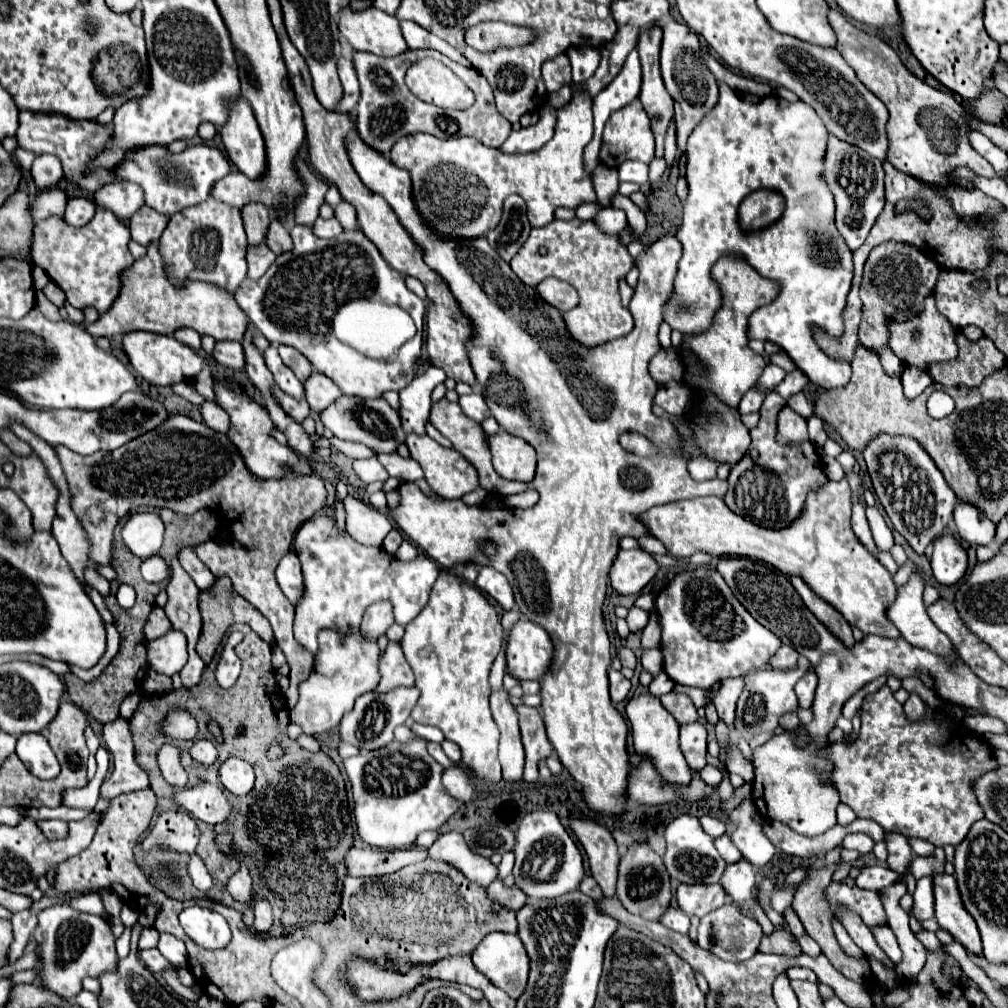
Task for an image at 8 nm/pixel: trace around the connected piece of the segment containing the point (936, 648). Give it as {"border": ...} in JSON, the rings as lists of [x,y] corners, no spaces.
{"border":[[[914,572],[904,586],[898,586],[898,596],[888,608],[888,618],[902,632],[902,638],[912,646],[940,656],[950,656],[954,652],[952,642],[936,628],[936,624],[932,624],[930,616],[926,614],[922,598],[924,586],[926,582],[918,572]]]}

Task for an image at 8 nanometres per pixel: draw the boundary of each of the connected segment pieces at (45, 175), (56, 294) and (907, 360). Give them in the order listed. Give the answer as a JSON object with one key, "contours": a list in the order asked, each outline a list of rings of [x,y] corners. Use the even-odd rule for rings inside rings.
{"contours":[[[[44,154],[44,156],[38,156],[32,164],[32,178],[36,182],[36,186],[40,190],[48,190],[48,188],[56,188],[62,178],[64,178],[64,172],[62,172],[62,166],[60,166],[60,160],[56,156],[50,156],[50,154]]],[[[52,280],[42,288],[42,292],[44,292],[44,296],[46,296],[50,302],[54,302],[58,308],[60,308],[60,306],[64,304],[64,300],[66,300],[66,298],[64,298],[64,292],[62,292]]],[[[930,296],[928,300],[924,300],[924,310],[916,316],[910,316],[908,320],[887,320],[886,326],[890,332],[888,345],[896,356],[900,356],[900,360],[908,366],[918,366],[918,368],[928,368],[928,364],[934,362],[946,362],[953,360],[958,355],[958,347],[954,342],[956,332],[952,330],[950,322],[936,310],[934,306],[934,296]],[[918,328],[920,330],[920,342],[914,342],[912,330]]]]}

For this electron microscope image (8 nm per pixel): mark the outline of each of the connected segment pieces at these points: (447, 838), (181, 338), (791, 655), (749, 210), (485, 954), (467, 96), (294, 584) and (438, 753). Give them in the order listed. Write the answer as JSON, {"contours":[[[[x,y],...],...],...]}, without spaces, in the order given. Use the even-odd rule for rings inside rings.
{"contours":[[[[448,832],[442,834],[436,844],[428,848],[428,856],[434,860],[440,860],[448,866],[454,866],[458,872],[462,872],[472,884],[480,884],[486,888],[498,874],[496,866],[488,858],[480,858],[478,854],[470,852],[460,832]]],[[[178,328],[178,330],[174,332],[174,338],[176,338],[178,342],[194,348],[194,350],[200,350],[200,334],[198,334],[196,330],[192,330],[192,328]]],[[[782,646],[772,658],[770,658],[770,666],[772,668],[778,668],[778,670],[788,670],[788,668],[794,668],[796,666],[796,660],[798,660],[798,652],[790,646]]],[[[774,190],[752,192],[740,204],[740,210],[738,210],[740,226],[744,230],[760,230],[764,226],[770,226],[782,216],[780,200],[784,200],[784,196],[780,196]]],[[[488,934],[472,952],[472,962],[480,974],[510,998],[524,992],[530,966],[518,934]]],[[[416,62],[406,72],[410,92],[430,104],[448,110],[466,110],[475,101],[474,93],[442,62]]],[[[288,552],[278,568],[276,568],[276,580],[278,586],[282,588],[284,596],[290,600],[292,606],[296,606],[300,602],[300,594],[304,594],[304,576],[302,576],[302,568],[300,568],[300,560],[294,552]]],[[[426,742],[426,748],[428,748],[428,752],[430,752],[430,756],[438,762],[438,764],[442,764],[445,769],[450,768],[450,766],[454,766],[448,758],[446,758],[446,754],[442,752],[442,748],[440,748],[440,744],[436,744],[436,742]]]]}

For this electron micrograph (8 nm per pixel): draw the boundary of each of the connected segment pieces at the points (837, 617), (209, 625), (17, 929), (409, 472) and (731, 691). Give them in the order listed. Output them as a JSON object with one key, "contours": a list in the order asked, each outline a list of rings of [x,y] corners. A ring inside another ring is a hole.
{"contours":[[[[794,576],[794,578],[790,578],[790,582],[792,582],[792,586],[796,588],[796,592],[800,594],[802,602],[806,604],[806,608],[808,608],[838,640],[842,640],[842,642],[846,644],[846,648],[852,648],[852,646],[854,646],[852,628],[850,628],[850,624],[844,620],[844,616],[842,616],[840,612],[836,612],[830,604],[826,604],[822,598],[812,596],[810,588],[802,582],[802,578]]],[[[228,576],[216,578],[216,584],[214,584],[208,592],[200,592],[200,596],[198,596],[198,606],[200,606],[200,614],[202,614],[204,626],[202,626],[202,634],[200,634],[196,652],[200,654],[200,658],[202,658],[206,664],[212,660],[216,648],[220,646],[220,642],[222,642],[222,638],[224,638],[224,632],[226,632],[232,624],[236,624],[236,622],[248,624],[262,640],[266,640],[268,644],[274,644],[274,634],[272,634],[272,628],[270,628],[268,620],[260,614],[260,610],[256,610],[252,604],[248,604],[248,602],[232,588],[232,580],[228,580]]],[[[18,912],[18,914],[12,914],[10,922],[12,922],[12,930],[14,930],[14,940],[8,948],[8,964],[16,962],[22,956],[30,936],[32,936],[32,930],[36,926],[36,914],[34,912]]],[[[380,454],[378,460],[394,478],[400,478],[404,482],[416,482],[418,478],[422,478],[422,468],[412,458],[402,458],[400,454]]],[[[728,678],[720,682],[720,688],[714,696],[714,706],[718,710],[718,716],[734,728],[734,712],[736,712],[736,700],[740,698],[740,692],[744,688],[742,678]]]]}

